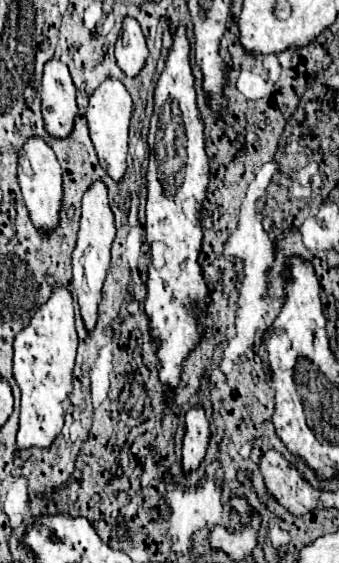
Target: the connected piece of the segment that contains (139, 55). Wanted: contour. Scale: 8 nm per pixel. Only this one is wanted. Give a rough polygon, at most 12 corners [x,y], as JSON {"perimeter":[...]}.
{"perimeter":[[124,17],[116,41],[118,67],[136,77],[148,57],[140,23]]}

